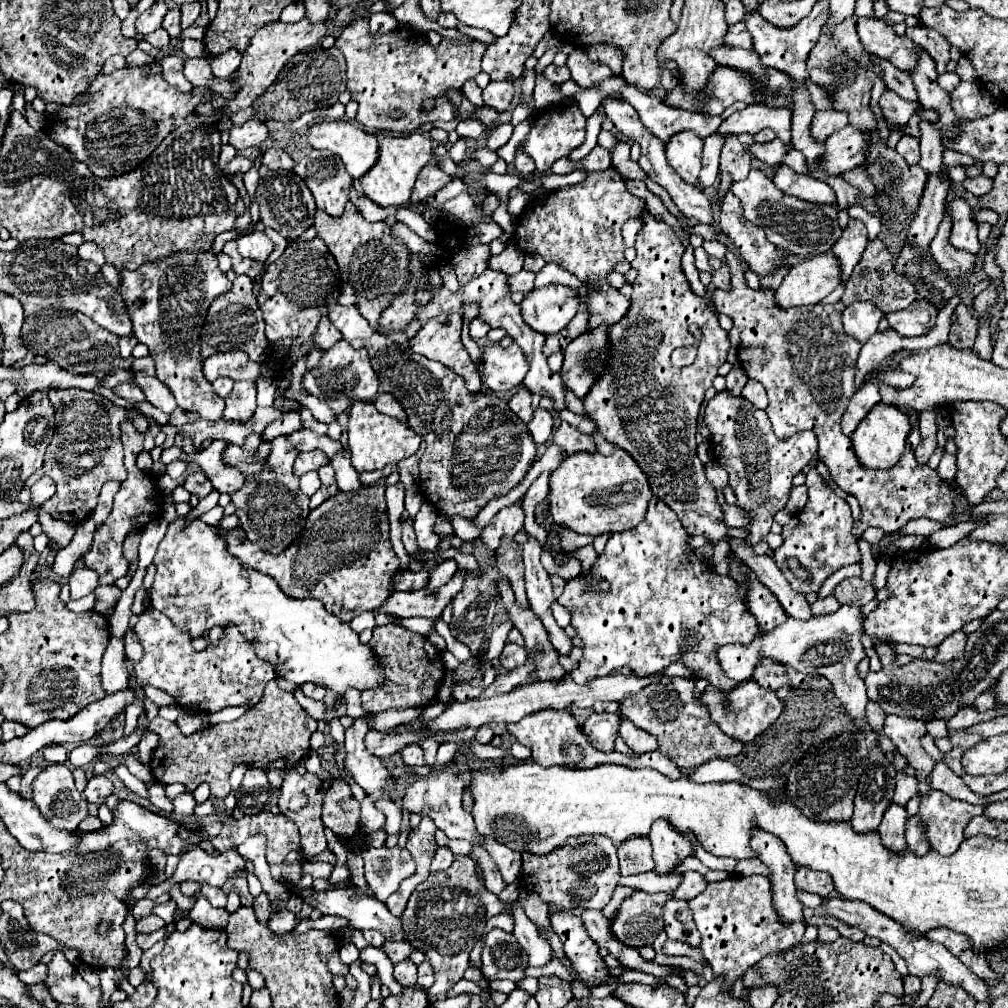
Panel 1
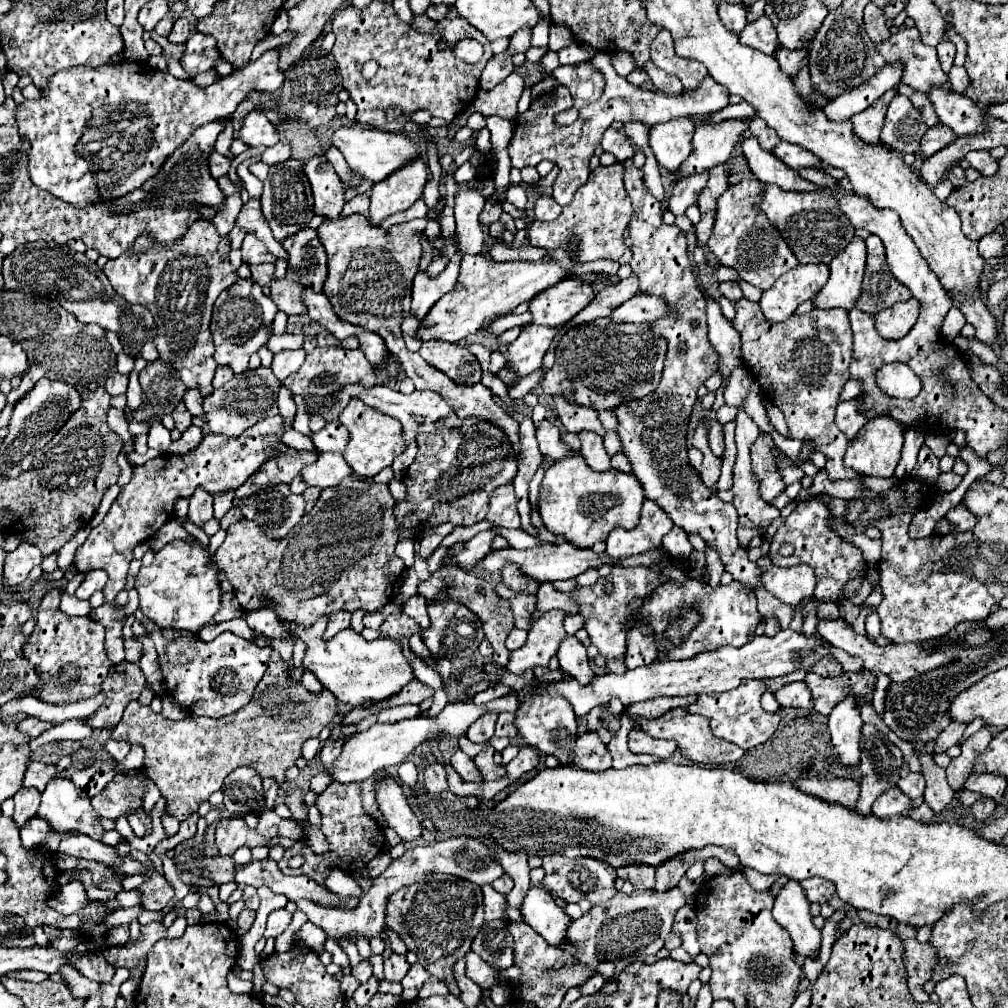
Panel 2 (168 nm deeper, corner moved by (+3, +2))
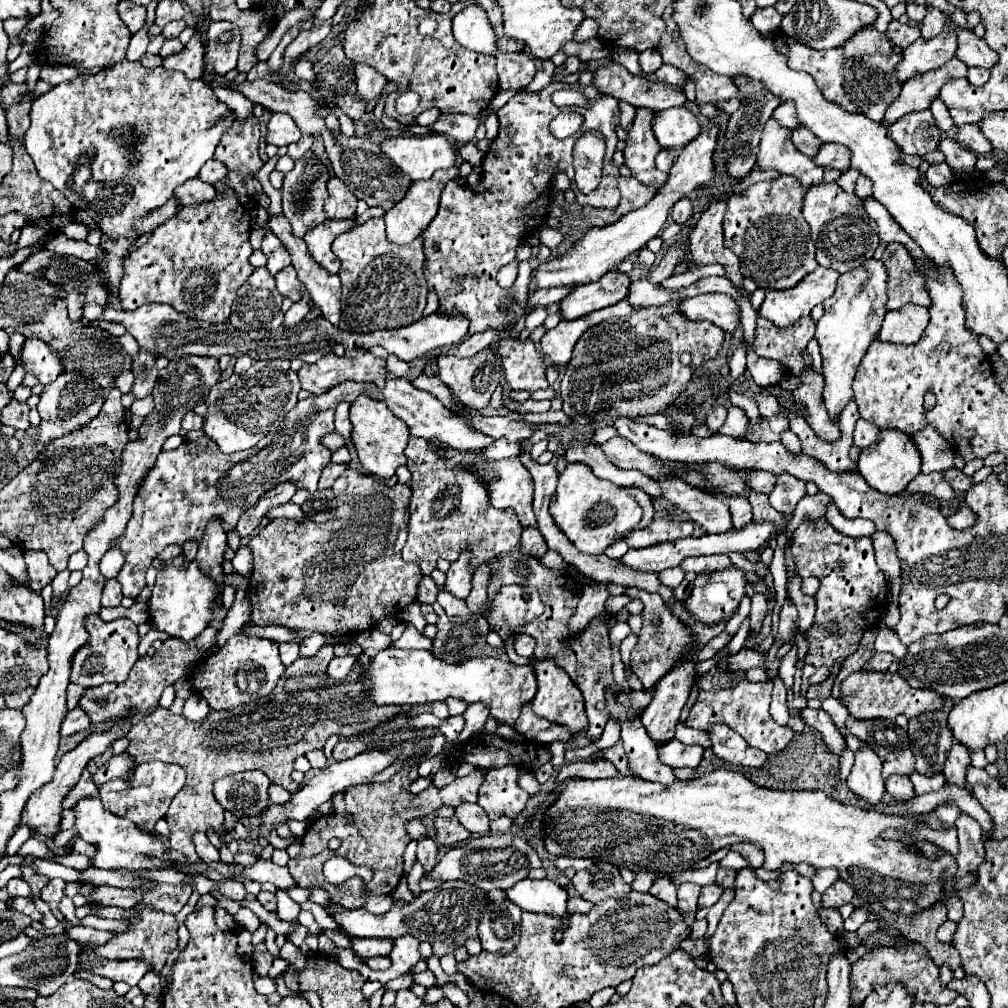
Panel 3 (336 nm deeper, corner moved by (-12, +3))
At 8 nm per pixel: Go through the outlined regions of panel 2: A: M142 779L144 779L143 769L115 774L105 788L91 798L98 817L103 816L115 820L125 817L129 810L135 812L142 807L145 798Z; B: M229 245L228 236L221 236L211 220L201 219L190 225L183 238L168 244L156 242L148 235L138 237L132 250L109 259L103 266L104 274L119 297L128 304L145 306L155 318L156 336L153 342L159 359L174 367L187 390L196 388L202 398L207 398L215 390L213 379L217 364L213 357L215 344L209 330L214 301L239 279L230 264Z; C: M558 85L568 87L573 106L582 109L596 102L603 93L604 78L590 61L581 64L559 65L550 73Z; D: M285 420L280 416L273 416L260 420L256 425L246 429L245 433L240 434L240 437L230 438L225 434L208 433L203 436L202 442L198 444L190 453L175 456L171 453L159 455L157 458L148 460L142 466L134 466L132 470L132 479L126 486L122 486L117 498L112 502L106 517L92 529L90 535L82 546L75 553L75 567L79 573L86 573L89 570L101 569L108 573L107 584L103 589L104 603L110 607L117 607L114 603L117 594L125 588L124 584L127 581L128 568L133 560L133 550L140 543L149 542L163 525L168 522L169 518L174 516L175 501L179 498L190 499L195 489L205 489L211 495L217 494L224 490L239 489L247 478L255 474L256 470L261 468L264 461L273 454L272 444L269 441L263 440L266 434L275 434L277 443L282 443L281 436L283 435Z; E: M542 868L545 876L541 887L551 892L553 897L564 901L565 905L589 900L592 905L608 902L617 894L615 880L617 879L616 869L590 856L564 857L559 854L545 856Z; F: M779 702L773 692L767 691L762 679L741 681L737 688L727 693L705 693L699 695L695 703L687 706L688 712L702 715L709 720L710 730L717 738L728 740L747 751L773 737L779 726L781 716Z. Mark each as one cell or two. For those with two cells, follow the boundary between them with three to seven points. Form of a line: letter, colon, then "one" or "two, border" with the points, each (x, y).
A: one
B: one
C: one
D: one
E: one
F: two, border (766, 690), (760, 697), (760, 705), (768, 711), (778, 713)

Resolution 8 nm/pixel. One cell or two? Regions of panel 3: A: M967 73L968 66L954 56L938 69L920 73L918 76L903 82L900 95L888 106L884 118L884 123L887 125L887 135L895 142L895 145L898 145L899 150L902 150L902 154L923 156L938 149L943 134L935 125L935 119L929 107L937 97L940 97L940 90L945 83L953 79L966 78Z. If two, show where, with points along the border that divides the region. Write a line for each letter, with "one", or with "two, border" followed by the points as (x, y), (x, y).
A: two, border (929, 109), (909, 112), (887, 125)

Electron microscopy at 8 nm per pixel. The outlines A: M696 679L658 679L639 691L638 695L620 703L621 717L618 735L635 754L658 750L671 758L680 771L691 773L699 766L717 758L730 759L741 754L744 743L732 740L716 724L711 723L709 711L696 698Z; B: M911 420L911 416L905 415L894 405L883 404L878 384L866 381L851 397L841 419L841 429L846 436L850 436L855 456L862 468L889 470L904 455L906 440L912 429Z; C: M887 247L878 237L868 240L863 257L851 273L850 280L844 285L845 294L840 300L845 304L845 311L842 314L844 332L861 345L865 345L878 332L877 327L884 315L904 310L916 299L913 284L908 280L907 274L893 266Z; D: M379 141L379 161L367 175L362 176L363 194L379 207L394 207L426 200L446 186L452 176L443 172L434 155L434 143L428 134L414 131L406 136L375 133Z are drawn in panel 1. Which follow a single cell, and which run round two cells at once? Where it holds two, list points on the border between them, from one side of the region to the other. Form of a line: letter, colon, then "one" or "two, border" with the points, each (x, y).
A: two, border (621, 718), (623, 716), (626, 717), (636, 727), (651, 733), (658, 742), (658, 749)
B: two, border (881, 403), (877, 403), (864, 416), (850, 436)
C: two, border (845, 307), (853, 301), (863, 300), (872, 303), (884, 314)
D: two, border (434, 158), (420, 171), (414, 181), (413, 191), (409, 199), (411, 201)

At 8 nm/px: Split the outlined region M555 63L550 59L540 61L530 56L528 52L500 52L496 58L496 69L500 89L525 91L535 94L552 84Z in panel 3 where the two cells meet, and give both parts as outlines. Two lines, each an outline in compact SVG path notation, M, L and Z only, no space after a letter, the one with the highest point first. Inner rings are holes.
M500 52L496 58L500 89L524 91L534 81L538 62L528 52Z
M546 59L545 61L540 61L538 68L535 77L533 77L534 81L531 81L531 84L524 89L527 94L535 94L543 90L548 84L552 84L551 79L555 72L555 63L550 59Z

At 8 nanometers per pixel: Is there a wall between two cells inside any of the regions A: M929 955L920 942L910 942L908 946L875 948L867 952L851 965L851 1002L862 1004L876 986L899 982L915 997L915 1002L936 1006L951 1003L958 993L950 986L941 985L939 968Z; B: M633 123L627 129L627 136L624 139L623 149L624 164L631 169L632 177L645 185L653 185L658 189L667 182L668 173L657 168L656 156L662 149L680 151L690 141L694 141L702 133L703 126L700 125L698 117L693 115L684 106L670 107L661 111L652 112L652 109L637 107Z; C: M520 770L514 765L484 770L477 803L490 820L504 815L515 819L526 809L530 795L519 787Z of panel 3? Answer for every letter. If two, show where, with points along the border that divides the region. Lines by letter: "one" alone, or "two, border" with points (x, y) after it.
A: one
B: two, border (653, 113), (651, 131), (662, 147)
C: one

